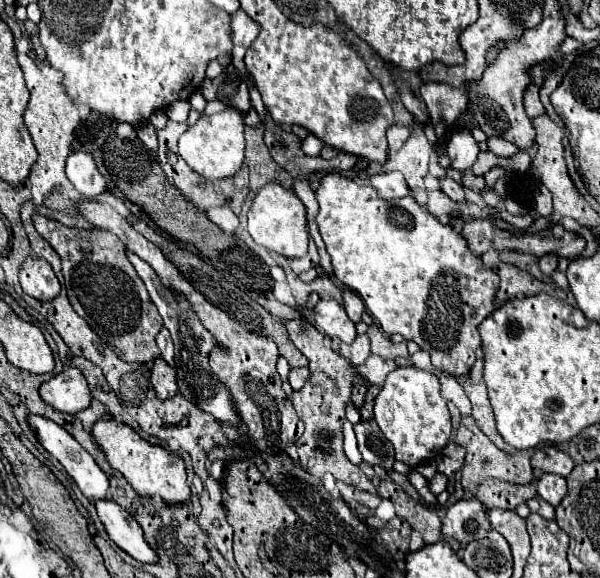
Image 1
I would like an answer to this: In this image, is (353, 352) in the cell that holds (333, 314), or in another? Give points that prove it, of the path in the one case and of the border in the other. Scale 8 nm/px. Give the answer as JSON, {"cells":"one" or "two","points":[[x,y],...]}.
{"cells":"two","points":[[330,340],[339,339],[339,341],[345,342],[346,344],[352,344],[352,342],[354,342],[354,340],[356,339],[357,335]]}

